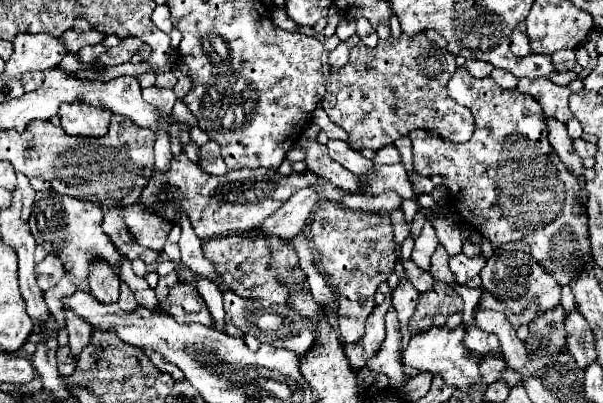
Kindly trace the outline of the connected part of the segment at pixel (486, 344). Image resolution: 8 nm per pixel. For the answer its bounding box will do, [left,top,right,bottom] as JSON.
[463,326,499,354]

